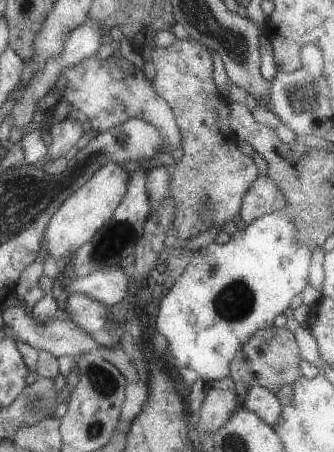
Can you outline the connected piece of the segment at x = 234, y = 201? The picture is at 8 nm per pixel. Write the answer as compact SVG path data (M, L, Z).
M176 39L170 45L150 53L154 63L154 89L160 99L168 103L174 113L176 127L182 135L182 159L174 163L174 175L170 183L170 195L174 203L174 219L170 233L176 237L174 249L186 239L198 233L222 225L230 225L232 217L240 213L242 197L250 183L258 177L252 157L246 157L236 147L236 137L228 129L230 109L224 95L214 87L212 81L212 59L210 49L194 39Z

